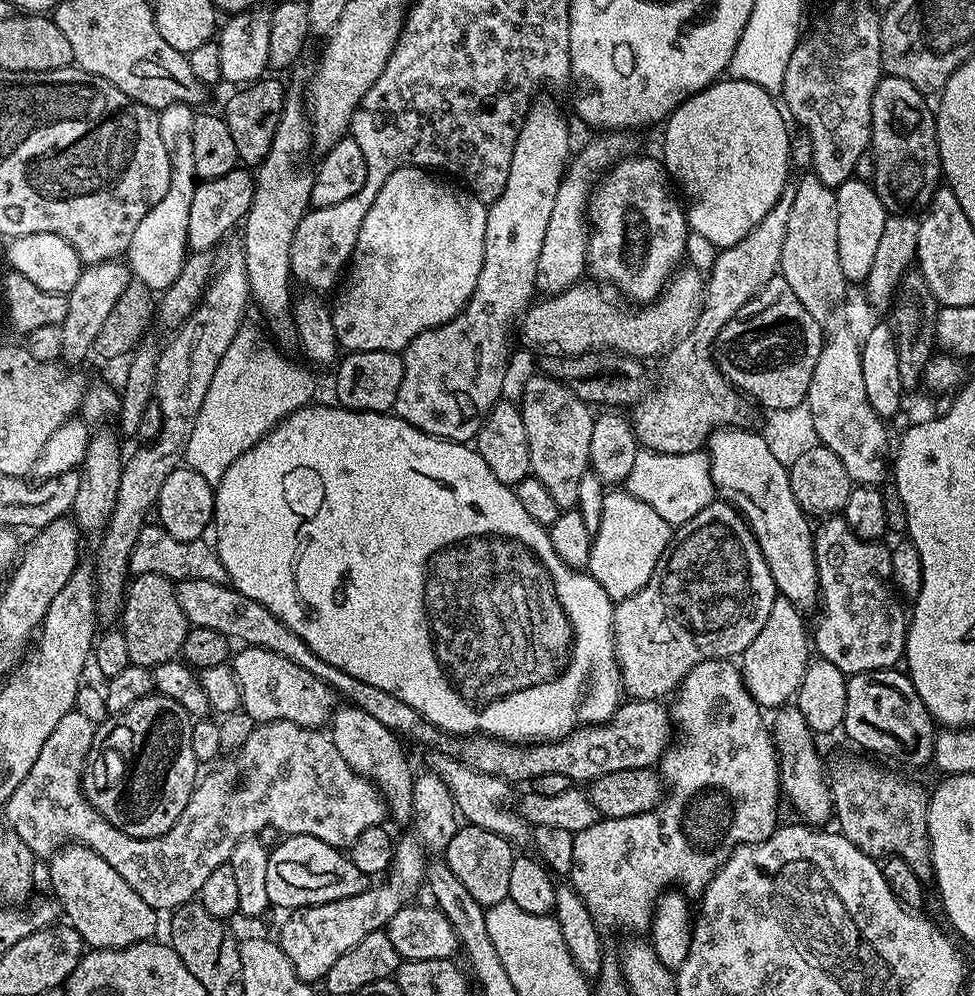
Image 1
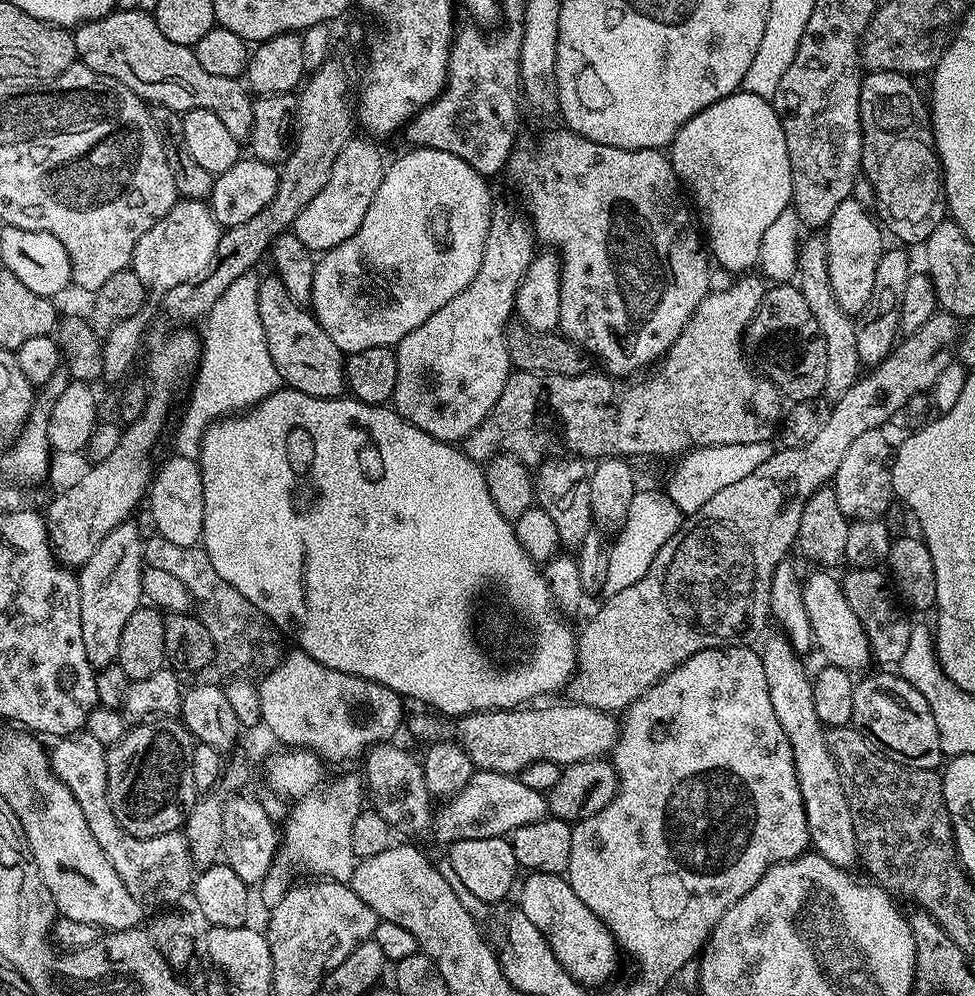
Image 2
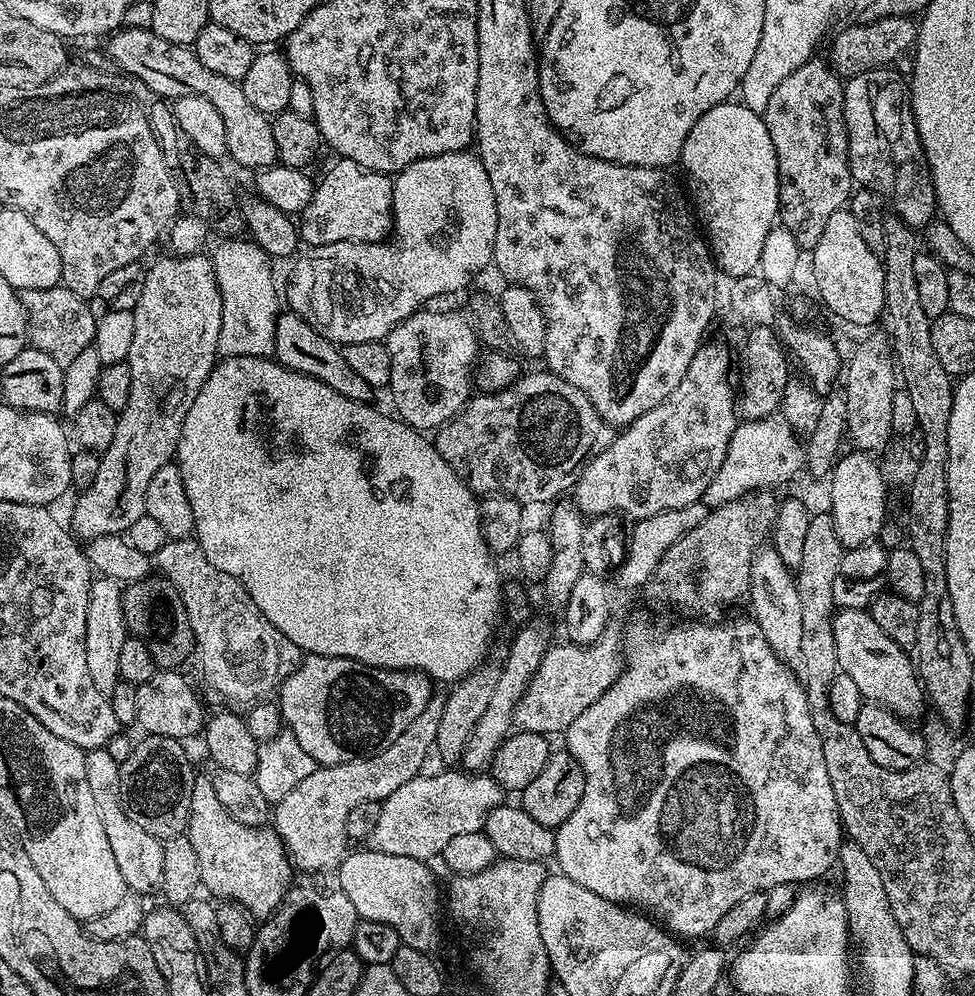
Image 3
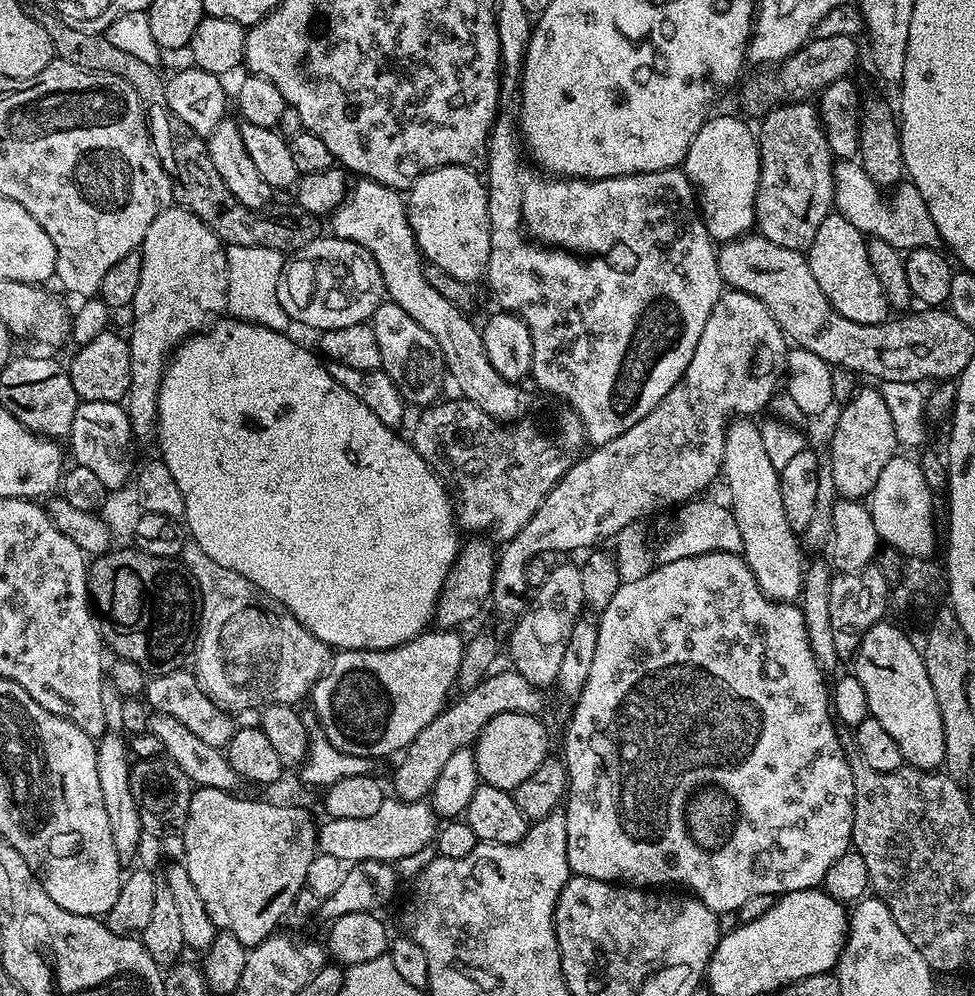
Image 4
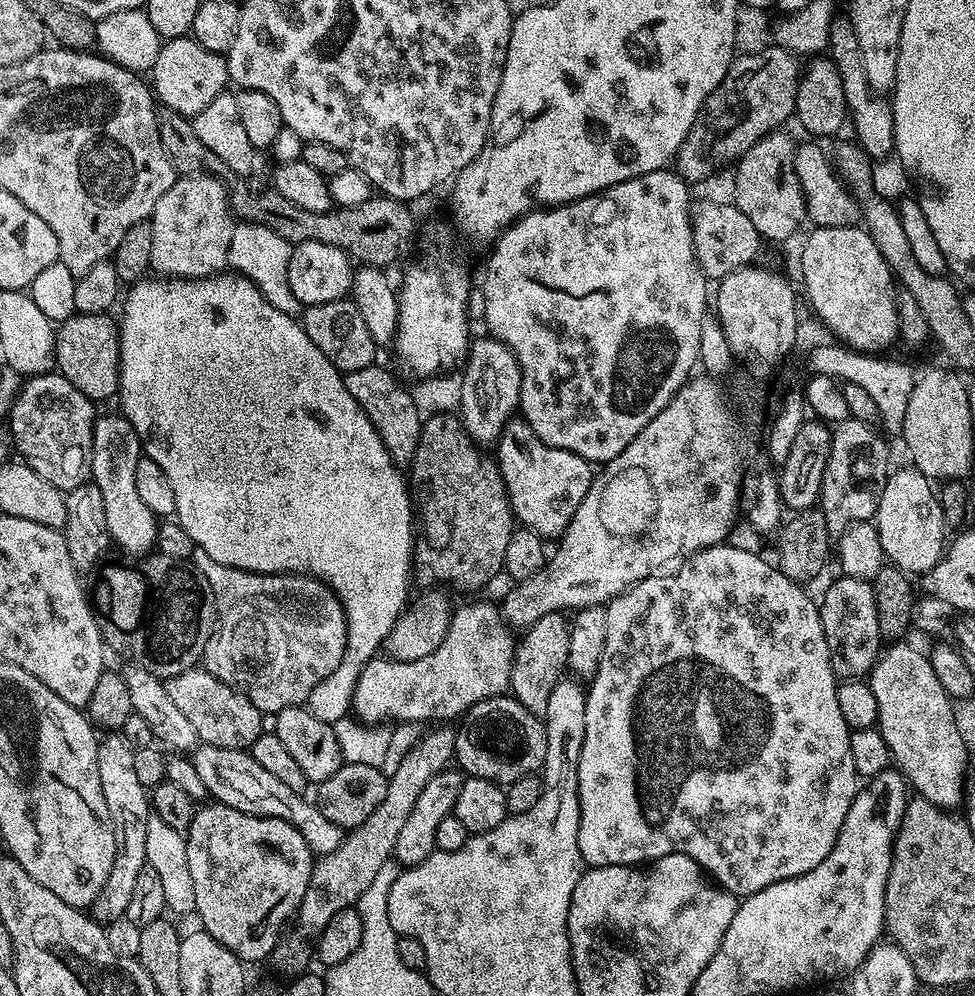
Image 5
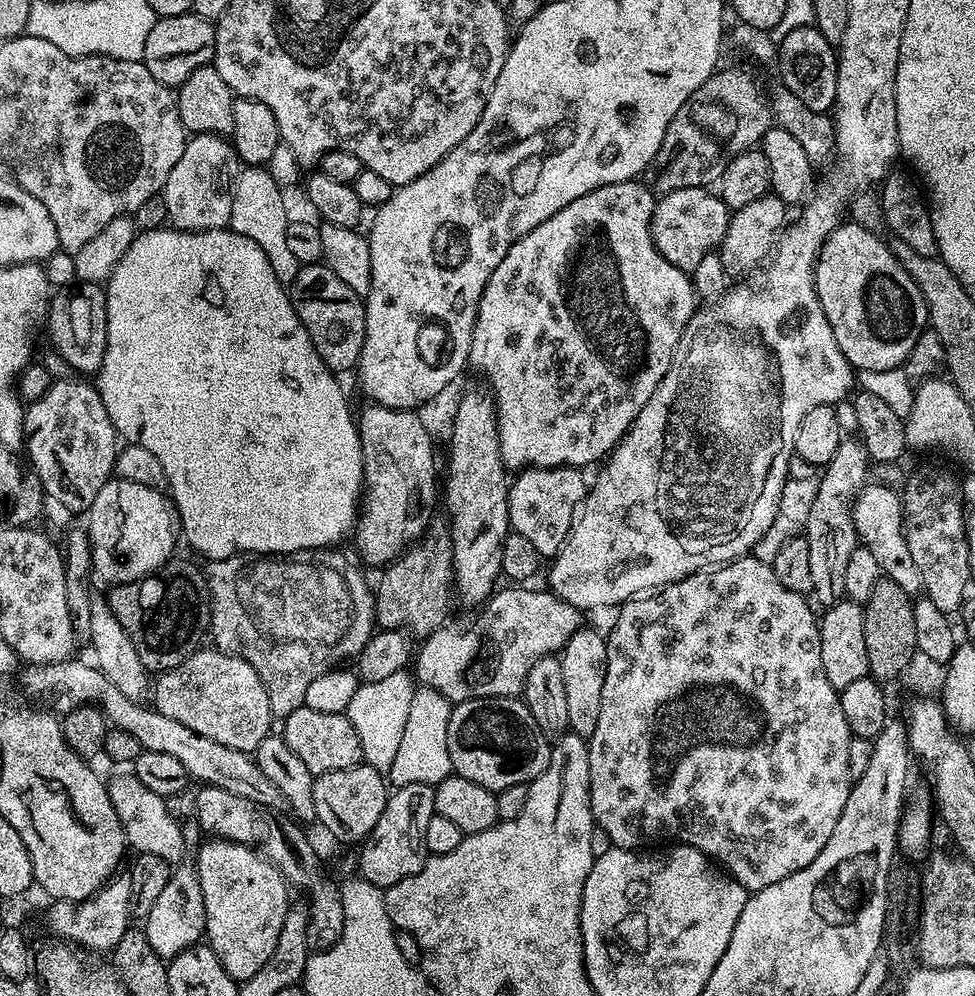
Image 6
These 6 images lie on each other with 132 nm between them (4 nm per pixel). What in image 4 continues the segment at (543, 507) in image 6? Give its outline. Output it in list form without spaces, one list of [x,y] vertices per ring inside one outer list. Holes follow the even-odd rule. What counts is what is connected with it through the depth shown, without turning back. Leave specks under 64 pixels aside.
[[[357,179],[349,187],[348,195],[345,196],[343,202],[336,207],[335,212],[331,213],[331,220],[331,235],[338,237],[339,240],[349,240],[362,246],[374,258],[384,279],[387,299],[393,304],[402,306],[402,310],[406,310],[406,314],[410,314],[410,318],[414,318],[414,322],[418,322],[418,326],[422,326],[422,330],[428,331],[434,337],[434,342],[438,342],[444,355],[447,375],[450,377],[451,383],[452,380],[456,383],[456,388],[460,391],[457,393],[463,399],[474,402],[474,406],[478,406],[478,410],[486,410],[486,414],[490,414],[490,418],[501,422],[515,422],[529,411],[527,394],[520,389],[517,383],[502,378],[494,366],[490,366],[486,346],[480,337],[481,329],[477,325],[475,328],[464,317],[467,315],[458,306],[454,306],[446,298],[442,298],[442,294],[438,294],[438,290],[434,290],[434,286],[430,286],[430,282],[426,282],[422,253],[419,246],[416,245],[416,235],[412,224],[408,221],[406,200],[397,189],[388,188],[385,184],[379,184],[373,180]]]

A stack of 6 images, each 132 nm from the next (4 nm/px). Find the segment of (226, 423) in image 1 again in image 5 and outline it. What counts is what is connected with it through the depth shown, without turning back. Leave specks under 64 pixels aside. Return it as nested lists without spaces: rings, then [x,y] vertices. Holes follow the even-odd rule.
[[[240,222],[232,230],[227,267],[233,273],[253,280],[260,288],[260,293],[270,302],[270,306],[274,306],[291,316],[299,317],[302,306],[298,302],[298,298],[294,298],[288,285],[288,267],[290,266],[292,249],[293,245],[274,230],[261,224]]]

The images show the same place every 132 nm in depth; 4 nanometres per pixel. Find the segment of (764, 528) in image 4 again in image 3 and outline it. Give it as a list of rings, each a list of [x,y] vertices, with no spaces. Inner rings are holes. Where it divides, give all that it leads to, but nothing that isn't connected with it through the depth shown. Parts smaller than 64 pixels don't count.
[[[770,546],[757,551],[750,566],[750,586],[748,587],[747,603],[752,603],[751,619],[762,630],[770,650],[778,659],[794,662],[798,658],[798,649],[802,639],[802,606],[798,603],[798,590],[793,571],[786,567],[782,558]]]

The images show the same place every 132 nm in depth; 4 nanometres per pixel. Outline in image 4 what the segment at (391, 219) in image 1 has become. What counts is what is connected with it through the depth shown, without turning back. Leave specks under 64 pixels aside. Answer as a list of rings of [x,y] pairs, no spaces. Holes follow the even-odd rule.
[[[458,164],[431,168],[412,184],[406,196],[406,207],[423,259],[442,266],[442,270],[454,278],[476,282],[488,270],[492,224],[488,220],[485,181],[472,172],[475,171],[471,167]],[[331,234],[321,235],[305,248],[291,253],[285,259],[278,282],[278,302],[282,310],[286,310],[297,325],[317,328],[320,334],[342,326],[369,323],[374,310],[385,300],[384,279],[374,258],[362,246]]]

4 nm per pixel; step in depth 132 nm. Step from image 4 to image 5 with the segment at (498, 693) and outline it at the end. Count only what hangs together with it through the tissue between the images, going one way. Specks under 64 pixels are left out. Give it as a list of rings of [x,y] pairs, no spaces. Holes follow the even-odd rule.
[[[436,726],[433,728],[436,728],[433,732],[427,733],[425,731],[421,735],[420,740],[402,758],[398,770],[388,777],[386,798],[382,798],[378,810],[374,810],[374,814],[370,814],[370,818],[366,818],[366,822],[362,822],[356,828],[351,829],[336,850],[330,850],[328,854],[319,857],[313,863],[310,882],[306,886],[306,894],[302,894],[300,907],[294,913],[296,932],[290,933],[289,936],[287,933],[283,938],[277,940],[276,949],[272,951],[270,957],[270,964],[273,964],[278,971],[285,972],[285,977],[298,976],[309,967],[308,959],[310,961],[313,959],[314,952],[310,947],[310,940],[307,940],[304,936],[309,936],[309,938],[319,936],[321,930],[330,922],[330,918],[334,918],[334,914],[353,907],[359,902],[370,882],[377,876],[377,871],[381,869],[382,864],[386,863],[387,860],[393,859],[396,843],[398,842],[398,833],[401,832],[406,818],[410,816],[410,810],[414,808],[414,802],[418,802],[418,794],[422,794],[422,786],[426,786],[426,782],[430,782],[430,778],[434,774],[443,772],[445,768],[453,763],[456,754],[456,728],[452,726]]]

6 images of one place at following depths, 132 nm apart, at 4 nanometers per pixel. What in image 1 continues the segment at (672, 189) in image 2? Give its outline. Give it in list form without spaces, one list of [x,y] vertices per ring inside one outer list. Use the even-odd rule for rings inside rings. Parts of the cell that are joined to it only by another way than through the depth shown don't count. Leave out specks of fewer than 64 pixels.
[[[629,154],[623,160],[616,161],[592,189],[592,199],[588,202],[590,231],[586,268],[589,273],[593,272],[597,276],[593,276],[597,281],[615,285],[629,301],[646,305],[651,304],[667,288],[669,280],[681,267],[680,259],[688,248],[690,229],[685,209],[670,183],[663,163],[659,159],[651,160],[648,156],[636,155]]]

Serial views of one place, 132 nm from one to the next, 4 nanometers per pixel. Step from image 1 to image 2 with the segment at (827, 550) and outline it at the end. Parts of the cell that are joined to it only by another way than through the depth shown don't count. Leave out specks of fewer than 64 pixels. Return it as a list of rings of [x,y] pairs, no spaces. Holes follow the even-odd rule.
[[[879,567],[852,568],[842,576],[842,587],[846,602],[850,602],[850,610],[858,614],[858,622],[862,622],[866,630],[871,659],[875,663],[877,660],[880,666],[899,665],[902,654],[906,654],[906,645],[910,642],[913,621],[904,617],[905,609],[898,603],[890,587],[889,577]]]

